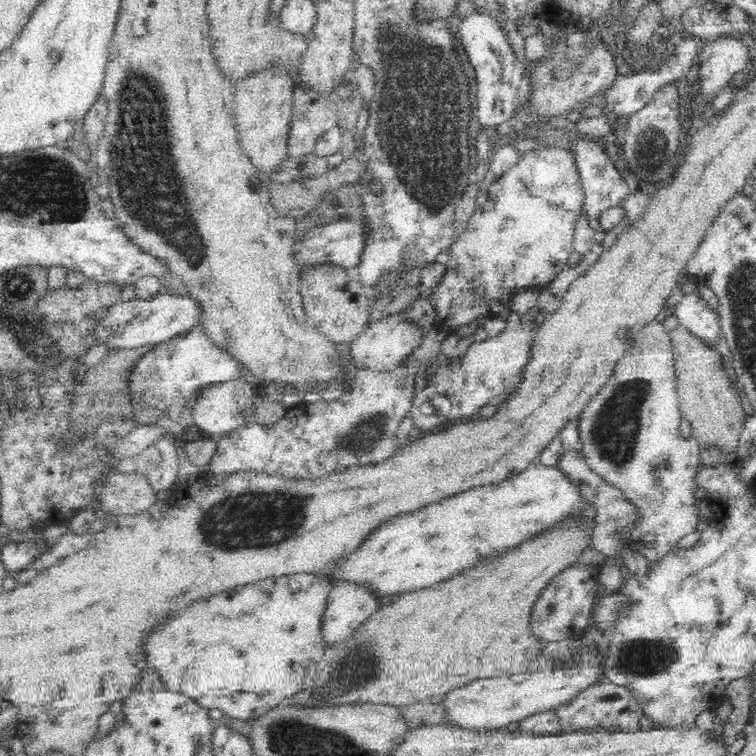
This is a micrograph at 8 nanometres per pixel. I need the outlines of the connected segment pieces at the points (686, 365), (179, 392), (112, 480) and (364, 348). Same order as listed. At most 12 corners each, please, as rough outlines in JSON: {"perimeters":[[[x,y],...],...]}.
{"perimeters":[[[669,335],[692,441],[736,453],[747,412],[720,352]],[[204,326],[158,343],[129,377],[131,402],[191,405],[247,376]],[[114,468],[97,499],[106,514],[138,514],[158,491],[138,472]],[[405,310],[374,321],[349,352],[357,368],[392,370],[422,345]]]}

